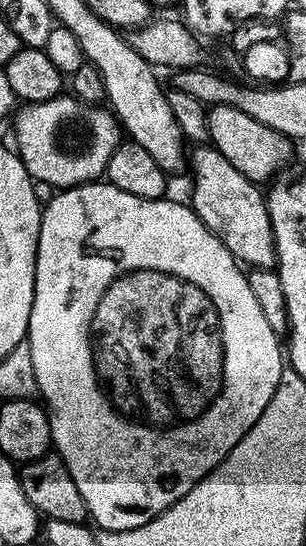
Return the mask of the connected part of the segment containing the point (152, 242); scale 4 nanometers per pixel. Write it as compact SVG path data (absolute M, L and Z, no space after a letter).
M106 180L63 188L56 194L59 195L41 210L39 251L35 257L35 299L25 340L33 352L33 372L37 372L39 394L51 416L54 453L62 458L65 468L69 468L69 476L77 483L90 521L99 530L137 528L149 524L149 520L181 500L202 478L210 476L249 428L257 424L279 387L285 369L285 350L280 335L265 324L265 316L257 308L257 296L249 292L244 267L220 246L213 232L204 230L203 222L190 205L167 202L166 197L129 196L129 192L121 192L121 188Z

